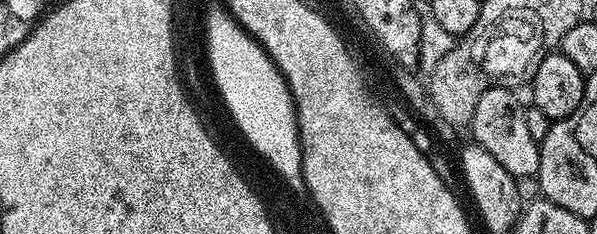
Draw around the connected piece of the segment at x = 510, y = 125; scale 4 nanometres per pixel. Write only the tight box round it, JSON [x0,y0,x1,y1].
[470,85,540,179]

